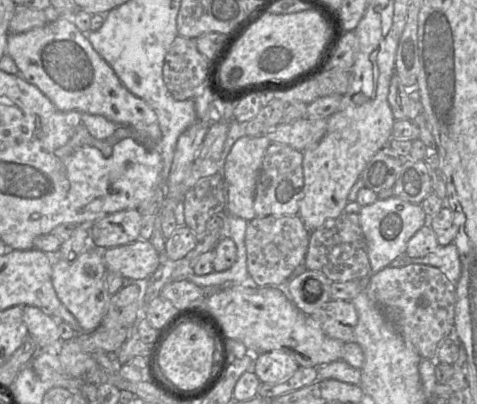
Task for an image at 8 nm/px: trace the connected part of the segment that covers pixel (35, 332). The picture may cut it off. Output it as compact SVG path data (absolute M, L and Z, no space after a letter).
M23 306L22 317L28 329L28 335L38 345L38 351L60 340L58 320L40 308Z

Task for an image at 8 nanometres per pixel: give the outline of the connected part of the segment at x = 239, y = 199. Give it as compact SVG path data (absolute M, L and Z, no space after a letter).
M241 136L231 147L223 168L222 177L226 183L226 212L249 222L256 217L253 208L259 172L270 140L264 136Z

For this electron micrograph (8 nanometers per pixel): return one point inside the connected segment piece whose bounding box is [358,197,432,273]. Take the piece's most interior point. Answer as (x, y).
(387, 225)

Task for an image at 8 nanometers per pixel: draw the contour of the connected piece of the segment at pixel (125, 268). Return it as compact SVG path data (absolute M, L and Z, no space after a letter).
M138 239L130 244L102 251L105 267L123 278L149 279L158 269L161 256L150 240Z

